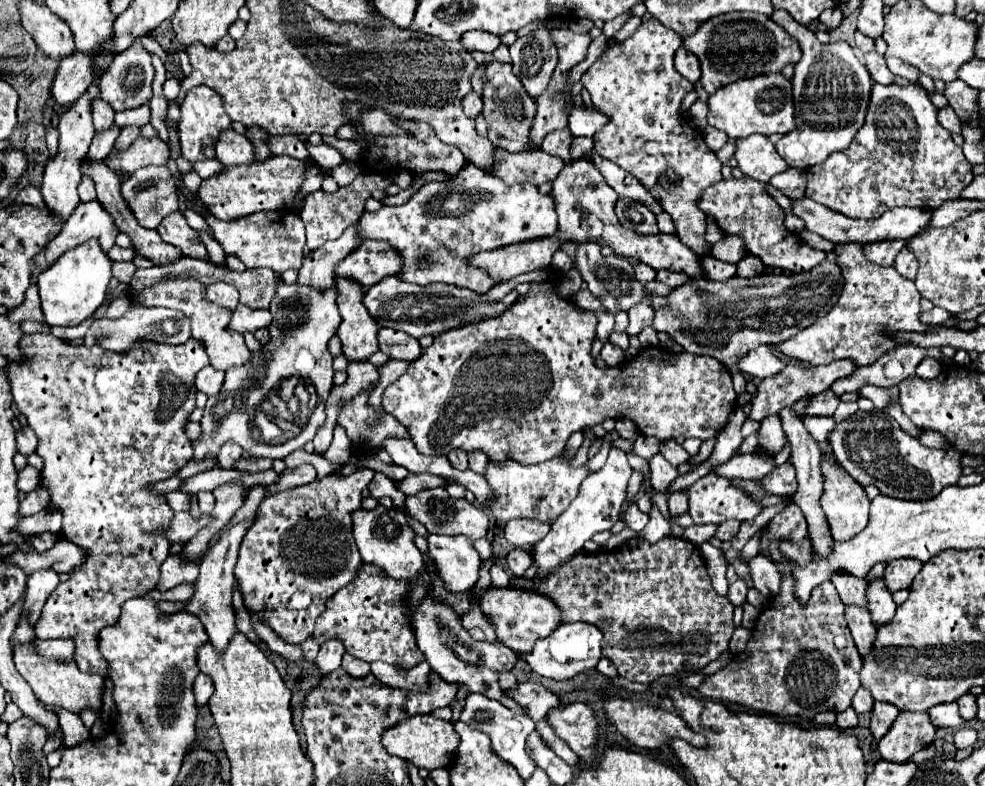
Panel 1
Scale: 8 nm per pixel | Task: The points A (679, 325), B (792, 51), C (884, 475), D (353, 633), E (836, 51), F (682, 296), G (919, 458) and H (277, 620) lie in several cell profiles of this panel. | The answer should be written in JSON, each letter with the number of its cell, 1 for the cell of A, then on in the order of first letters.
{"A":1,"B":2,"C":3,"D":4,"E":5,"F":1,"G":3,"H":6}

